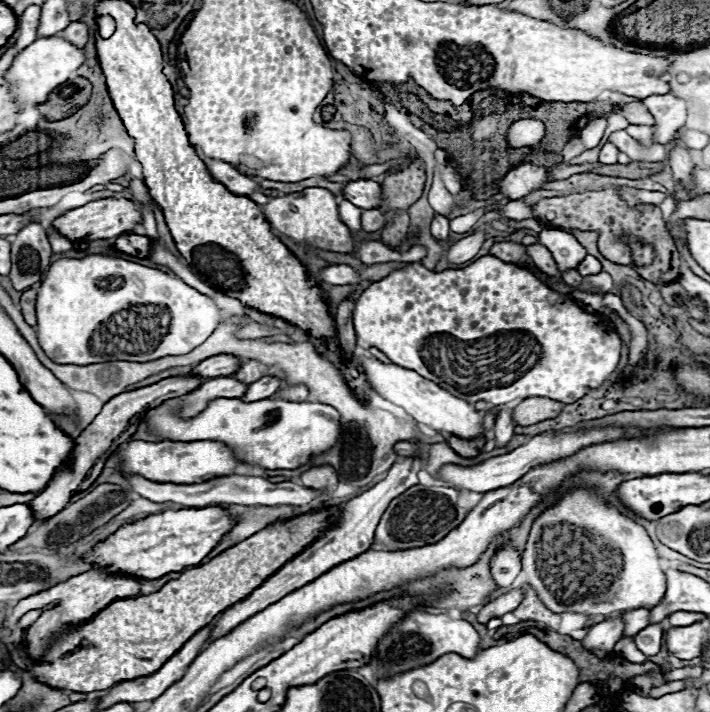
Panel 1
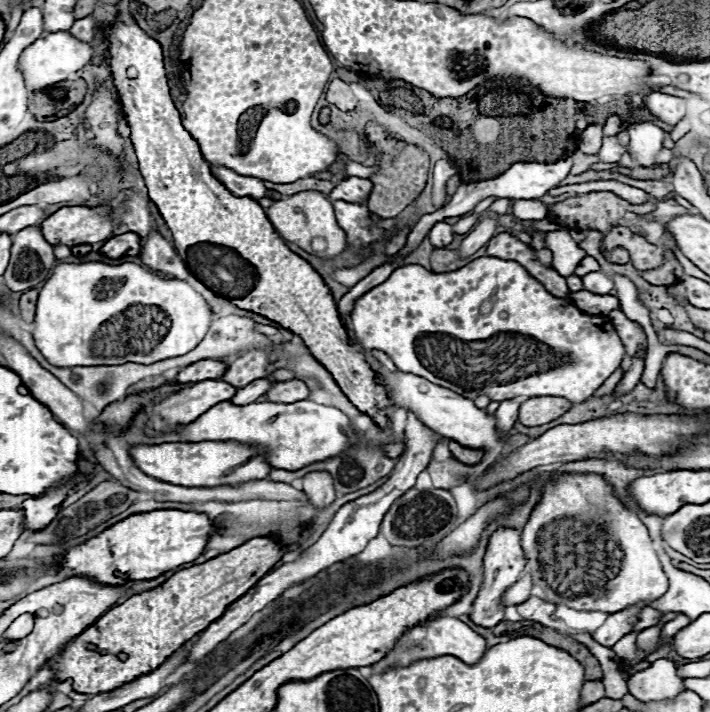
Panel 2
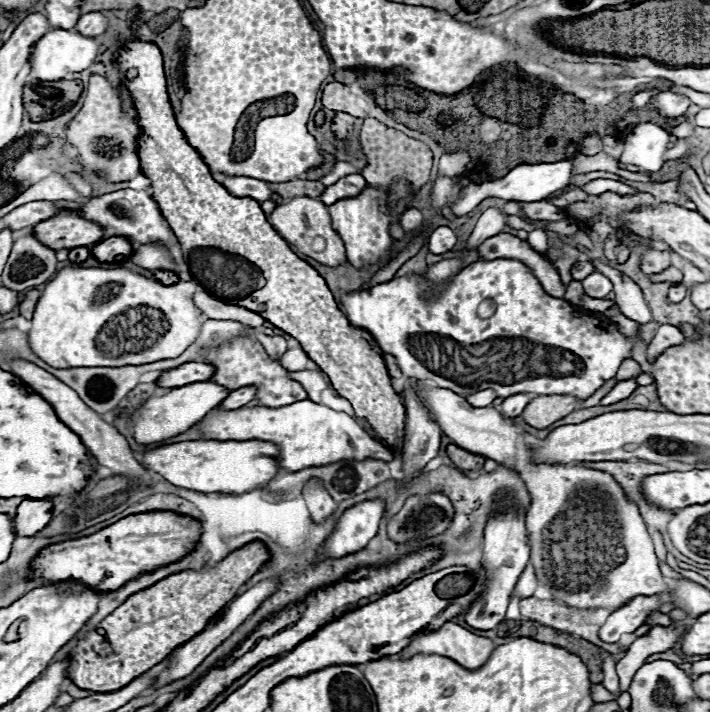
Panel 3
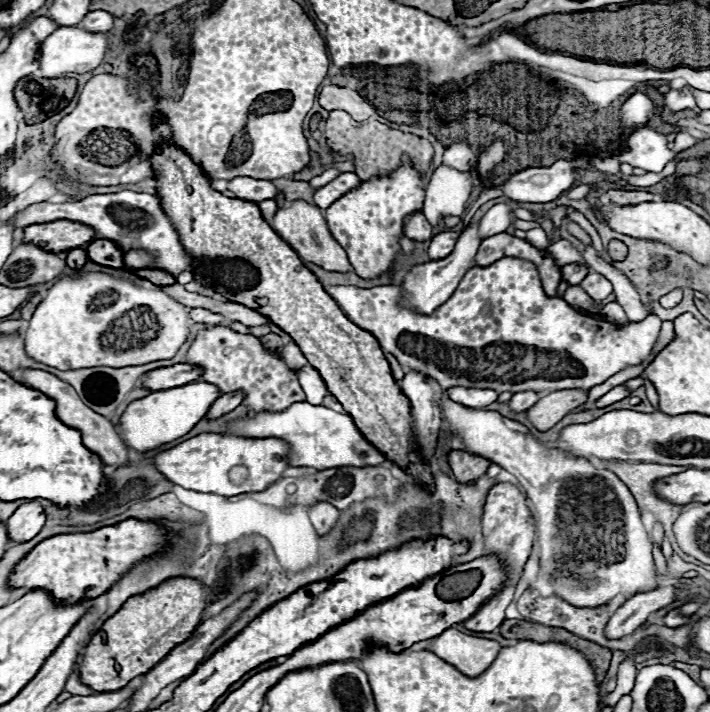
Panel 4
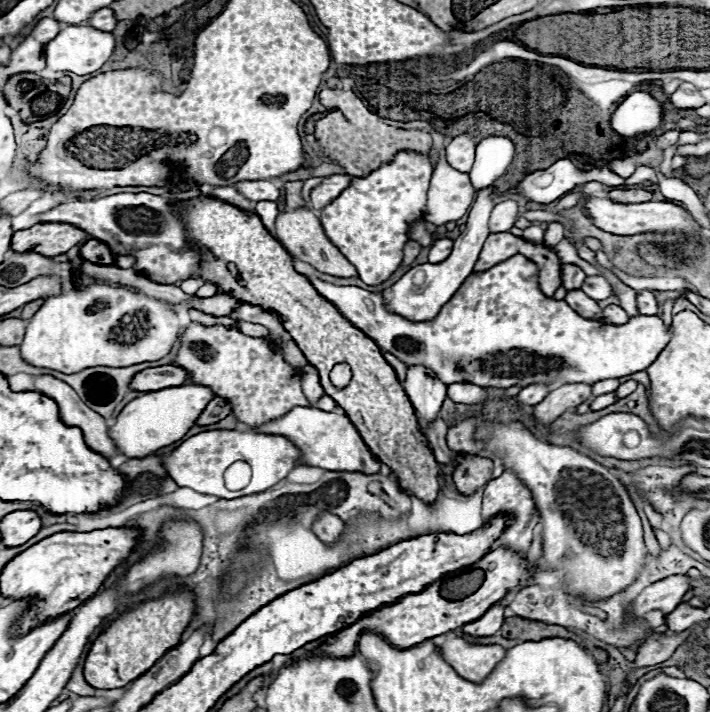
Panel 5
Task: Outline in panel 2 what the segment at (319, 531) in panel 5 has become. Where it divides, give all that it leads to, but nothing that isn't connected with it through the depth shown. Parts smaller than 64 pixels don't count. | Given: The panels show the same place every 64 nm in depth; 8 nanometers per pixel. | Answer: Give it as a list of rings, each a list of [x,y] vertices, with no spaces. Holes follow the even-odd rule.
[[[310,472],[302,478],[302,482],[302,492],[308,496],[308,504],[312,504],[314,508],[328,508],[336,500],[332,476],[328,472]]]

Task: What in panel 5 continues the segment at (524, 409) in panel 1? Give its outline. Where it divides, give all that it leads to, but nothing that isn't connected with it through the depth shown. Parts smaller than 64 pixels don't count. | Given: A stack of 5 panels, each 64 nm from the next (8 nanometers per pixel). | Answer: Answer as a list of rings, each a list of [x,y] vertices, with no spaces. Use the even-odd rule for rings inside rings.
[[[564,384],[552,390],[540,404],[534,406],[534,420],[548,426],[562,412],[580,406],[590,398],[590,384]]]

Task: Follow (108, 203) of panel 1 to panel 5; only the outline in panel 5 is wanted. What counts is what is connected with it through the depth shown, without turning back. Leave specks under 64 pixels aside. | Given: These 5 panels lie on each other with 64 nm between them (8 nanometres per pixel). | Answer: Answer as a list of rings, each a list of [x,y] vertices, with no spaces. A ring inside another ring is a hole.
[[[44,222],[36,224],[26,230],[18,230],[12,236],[10,248],[14,252],[38,252],[44,256],[56,256],[64,254],[72,246],[78,246],[86,240],[86,232],[72,224],[60,224],[60,222]]]

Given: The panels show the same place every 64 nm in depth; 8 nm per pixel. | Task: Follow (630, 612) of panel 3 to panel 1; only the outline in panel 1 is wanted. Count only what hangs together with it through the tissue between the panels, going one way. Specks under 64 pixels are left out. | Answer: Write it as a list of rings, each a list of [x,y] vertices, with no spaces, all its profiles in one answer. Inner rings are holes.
[[[610,616],[604,622],[596,624],[592,630],[588,630],[588,636],[582,640],[586,650],[612,650],[614,644],[622,638],[624,634],[624,620],[620,616]]]

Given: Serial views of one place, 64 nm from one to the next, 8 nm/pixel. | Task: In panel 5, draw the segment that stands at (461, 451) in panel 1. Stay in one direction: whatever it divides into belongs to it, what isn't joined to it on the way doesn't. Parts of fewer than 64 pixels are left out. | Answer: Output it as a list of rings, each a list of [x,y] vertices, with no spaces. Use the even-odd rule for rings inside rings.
[[[458,456],[456,468],[454,468],[456,490],[464,496],[474,494],[476,490],[480,490],[492,480],[492,468],[494,468],[494,462],[488,458]]]

